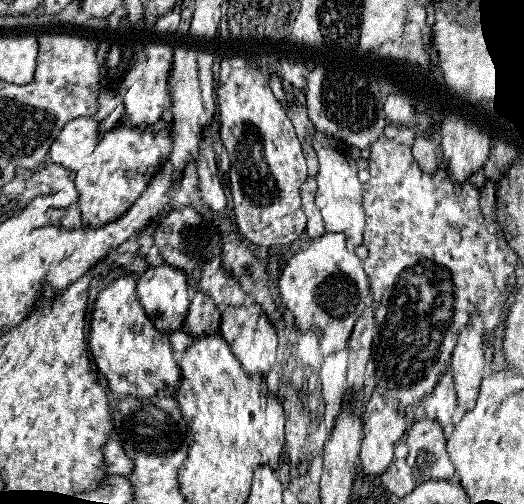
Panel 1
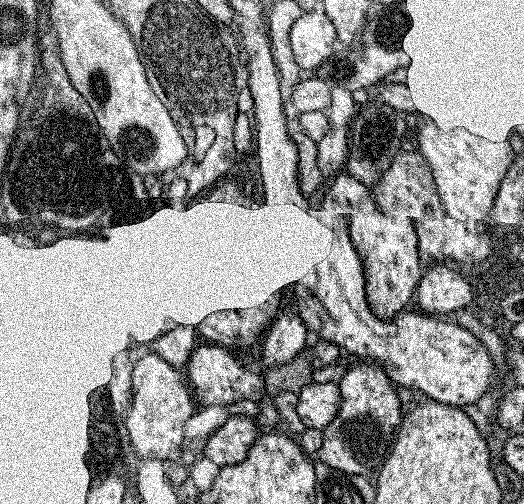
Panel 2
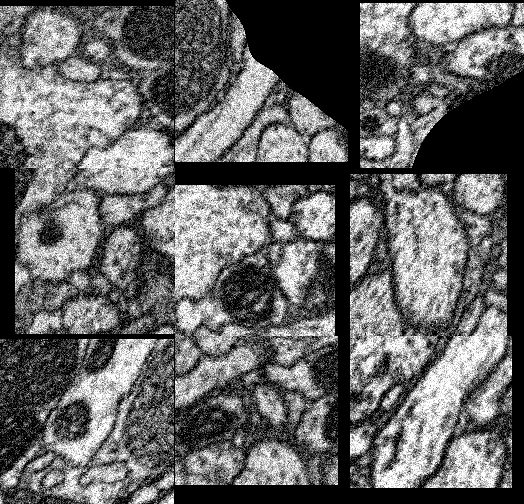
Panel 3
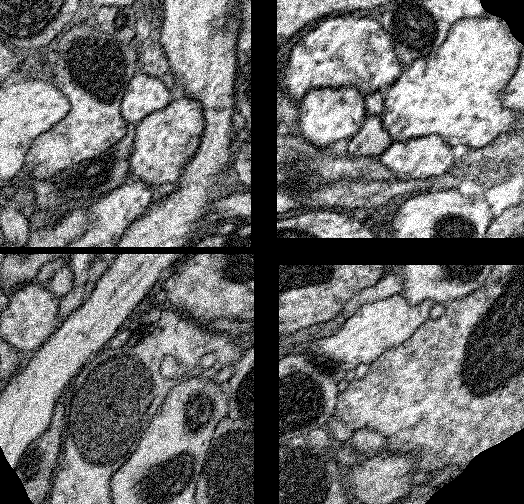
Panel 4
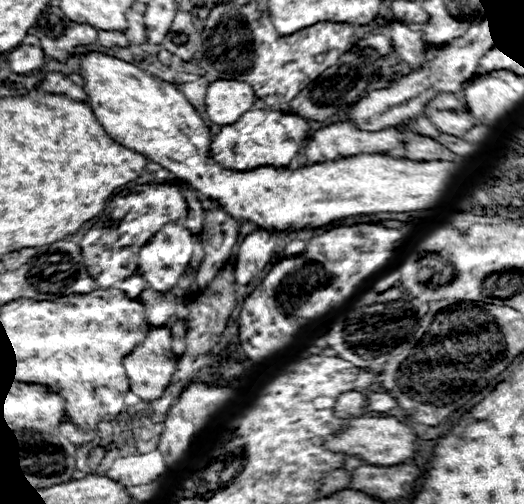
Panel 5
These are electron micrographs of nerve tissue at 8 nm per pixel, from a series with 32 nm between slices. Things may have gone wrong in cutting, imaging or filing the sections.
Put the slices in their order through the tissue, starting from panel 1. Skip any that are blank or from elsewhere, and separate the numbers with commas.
1, 4, 5, 3, 2

